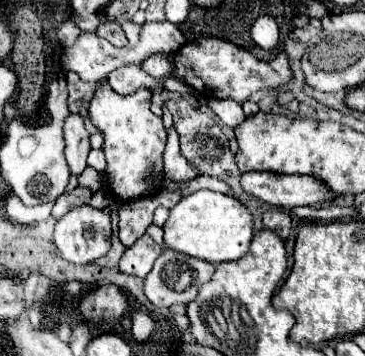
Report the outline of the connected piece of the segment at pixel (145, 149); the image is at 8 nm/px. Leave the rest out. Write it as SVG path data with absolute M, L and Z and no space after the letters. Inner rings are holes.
M101 81L95 97L91 99L89 119L97 123L99 131L105 135L103 151L107 159L107 175L111 177L111 193L127 201L131 197L155 195L163 181L163 149L167 143L167 133L163 129L163 119L159 119L149 109L151 93L139 89L133 95L117 95L105 81Z

